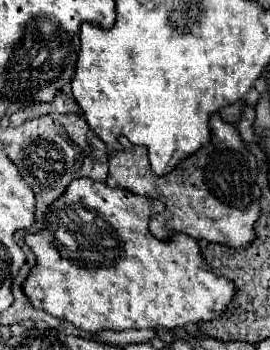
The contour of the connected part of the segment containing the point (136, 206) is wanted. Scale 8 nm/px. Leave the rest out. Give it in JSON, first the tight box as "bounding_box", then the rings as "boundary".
{"bounding_box":[22,179,234,333],"boundary":[[[76,179],[74,183],[70,183],[70,187],[66,187],[66,191],[58,197],[58,201],[54,201],[48,211],[46,211],[46,221],[44,221],[44,229],[38,233],[28,233],[24,235],[24,243],[32,249],[32,253],[36,255],[36,265],[30,269],[26,281],[22,283],[22,291],[24,295],[30,299],[30,303],[36,309],[44,309],[46,313],[54,315],[54,317],[64,317],[66,321],[74,323],[74,327],[86,331],[86,333],[96,333],[102,329],[112,329],[112,331],[124,331],[124,329],[154,329],[154,327],[180,327],[180,325],[190,325],[190,323],[198,323],[198,321],[210,321],[214,317],[218,317],[226,305],[230,303],[232,295],[234,295],[234,285],[228,283],[228,279],[222,279],[214,273],[210,273],[208,269],[204,269],[204,261],[202,261],[202,253],[198,243],[188,237],[188,235],[172,235],[170,239],[156,239],[150,231],[148,231],[148,217],[154,214],[152,211],[153,202],[149,197],[130,193],[118,187],[108,187],[106,183],[98,183],[92,179]]]}

